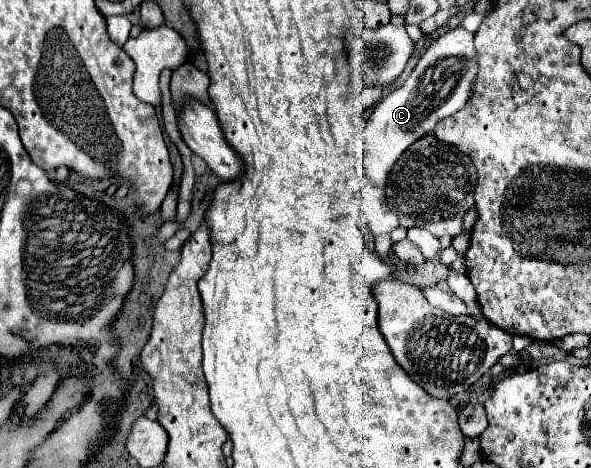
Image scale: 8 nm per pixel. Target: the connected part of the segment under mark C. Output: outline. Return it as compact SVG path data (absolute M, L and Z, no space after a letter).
M453 28L433 40L403 86L389 92L379 102L379 106L373 108L373 114L365 124L365 156L359 164L359 180L363 216L375 236L391 234L399 226L399 218L389 210L385 198L385 186L391 168L413 142L431 134L441 118L447 118L463 108L471 96L475 74L477 58L473 48L473 34L463 28Z

